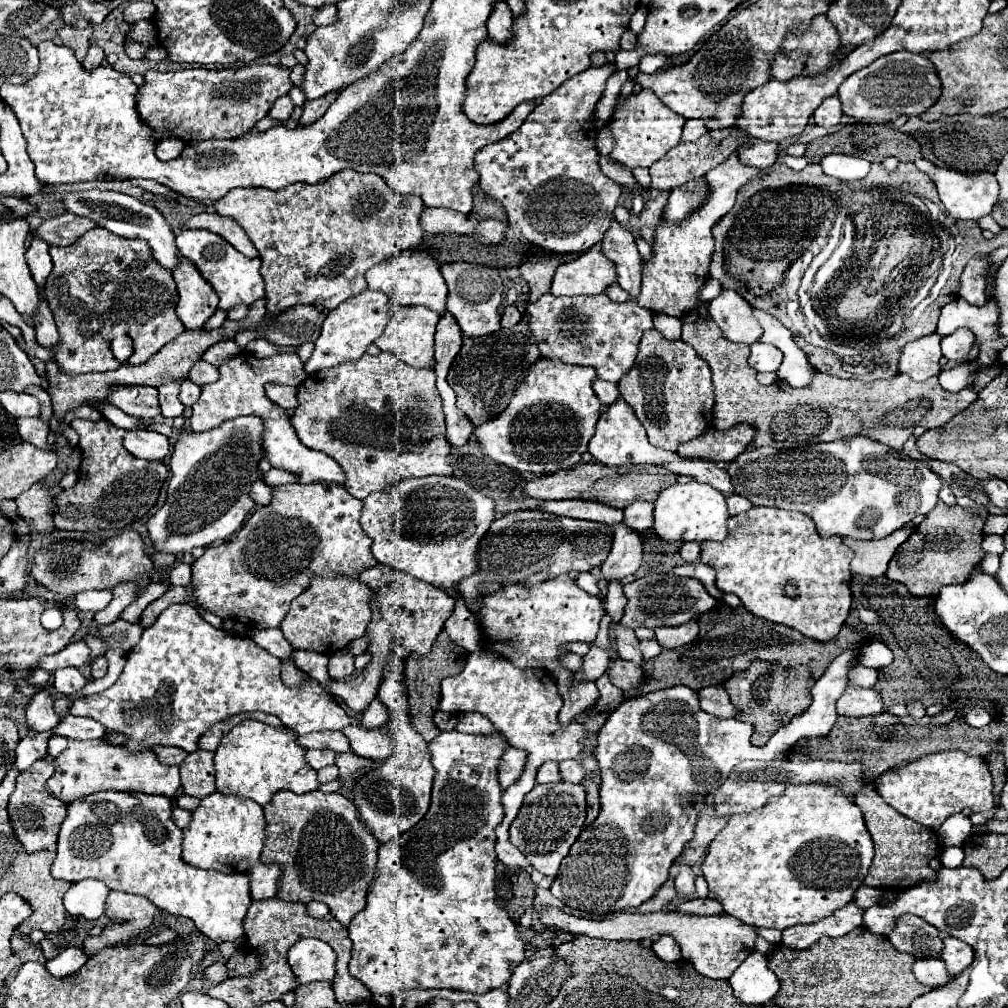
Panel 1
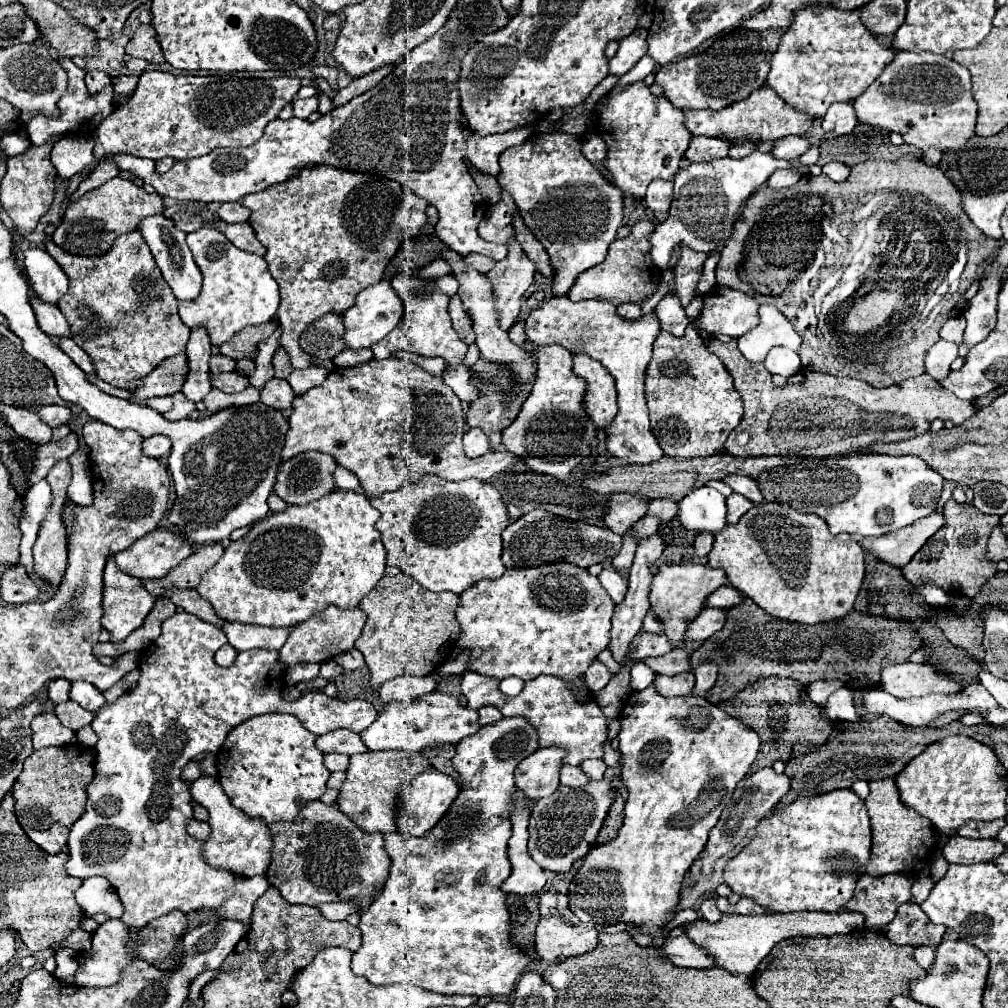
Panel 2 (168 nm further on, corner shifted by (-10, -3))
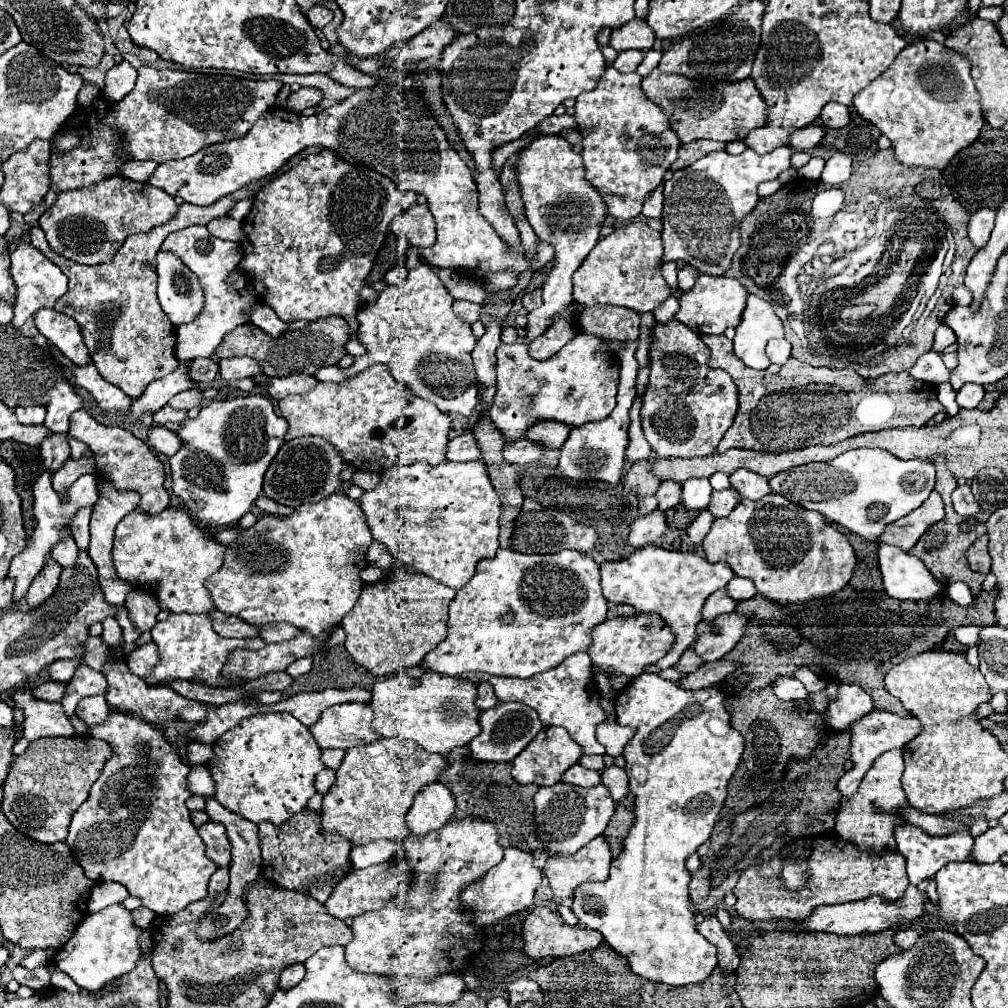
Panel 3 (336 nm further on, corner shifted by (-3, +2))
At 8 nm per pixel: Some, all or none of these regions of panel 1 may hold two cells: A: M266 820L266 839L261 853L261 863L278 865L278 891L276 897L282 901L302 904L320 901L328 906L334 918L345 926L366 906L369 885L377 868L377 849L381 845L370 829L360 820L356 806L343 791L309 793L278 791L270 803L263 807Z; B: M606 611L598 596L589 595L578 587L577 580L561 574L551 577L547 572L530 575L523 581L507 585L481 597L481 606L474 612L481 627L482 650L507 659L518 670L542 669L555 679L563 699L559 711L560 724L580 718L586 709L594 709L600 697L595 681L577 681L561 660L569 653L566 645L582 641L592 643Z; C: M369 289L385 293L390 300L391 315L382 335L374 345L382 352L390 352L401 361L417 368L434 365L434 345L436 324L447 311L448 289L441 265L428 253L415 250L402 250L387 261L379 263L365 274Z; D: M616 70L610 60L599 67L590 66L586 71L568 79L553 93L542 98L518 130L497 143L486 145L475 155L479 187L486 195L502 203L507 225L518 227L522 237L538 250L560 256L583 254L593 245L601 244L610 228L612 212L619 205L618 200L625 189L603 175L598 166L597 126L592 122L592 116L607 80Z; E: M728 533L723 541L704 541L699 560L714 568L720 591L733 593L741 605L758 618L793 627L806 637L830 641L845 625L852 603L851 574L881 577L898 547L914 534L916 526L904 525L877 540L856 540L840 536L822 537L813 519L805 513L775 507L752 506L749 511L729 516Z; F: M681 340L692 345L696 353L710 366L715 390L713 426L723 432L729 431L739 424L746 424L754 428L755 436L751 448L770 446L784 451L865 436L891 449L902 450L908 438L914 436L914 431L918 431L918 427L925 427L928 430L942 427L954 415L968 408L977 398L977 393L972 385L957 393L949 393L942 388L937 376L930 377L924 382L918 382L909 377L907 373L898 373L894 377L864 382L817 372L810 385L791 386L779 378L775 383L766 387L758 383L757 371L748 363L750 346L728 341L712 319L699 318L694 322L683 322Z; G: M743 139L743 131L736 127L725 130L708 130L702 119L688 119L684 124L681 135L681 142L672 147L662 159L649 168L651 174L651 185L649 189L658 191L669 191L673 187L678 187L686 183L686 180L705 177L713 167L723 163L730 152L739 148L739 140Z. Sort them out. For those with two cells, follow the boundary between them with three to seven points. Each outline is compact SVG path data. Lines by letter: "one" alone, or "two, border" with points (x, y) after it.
A: one
B: one
C: two, border (391, 304), (419, 304), (427, 306), (440, 315)
D: one
E: two, border (843, 538), (843, 542), (852, 552), (849, 565), (851, 573)
F: one
G: two, border (708, 130), (697, 139), (681, 142)

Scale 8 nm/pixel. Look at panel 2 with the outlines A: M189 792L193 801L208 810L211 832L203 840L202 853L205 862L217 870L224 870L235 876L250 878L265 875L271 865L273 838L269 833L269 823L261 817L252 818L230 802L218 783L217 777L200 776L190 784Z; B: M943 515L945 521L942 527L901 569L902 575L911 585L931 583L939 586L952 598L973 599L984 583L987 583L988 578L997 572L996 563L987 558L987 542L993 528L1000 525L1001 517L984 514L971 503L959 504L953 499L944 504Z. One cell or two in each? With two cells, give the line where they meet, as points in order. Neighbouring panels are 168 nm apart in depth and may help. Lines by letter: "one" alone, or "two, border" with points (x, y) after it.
A: one
B: one

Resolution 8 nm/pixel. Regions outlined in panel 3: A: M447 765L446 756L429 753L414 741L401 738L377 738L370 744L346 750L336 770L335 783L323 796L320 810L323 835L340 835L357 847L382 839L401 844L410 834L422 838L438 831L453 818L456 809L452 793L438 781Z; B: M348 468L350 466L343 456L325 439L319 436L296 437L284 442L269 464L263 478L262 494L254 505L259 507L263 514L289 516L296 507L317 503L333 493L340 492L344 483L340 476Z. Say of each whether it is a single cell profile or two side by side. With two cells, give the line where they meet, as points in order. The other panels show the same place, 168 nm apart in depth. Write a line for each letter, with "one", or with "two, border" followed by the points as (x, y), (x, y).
A: two, border (437, 781), (427, 784), (412, 800), (412, 804), (405, 817), (410, 833)
B: two, border (262, 494), (278, 502), (294, 509)

